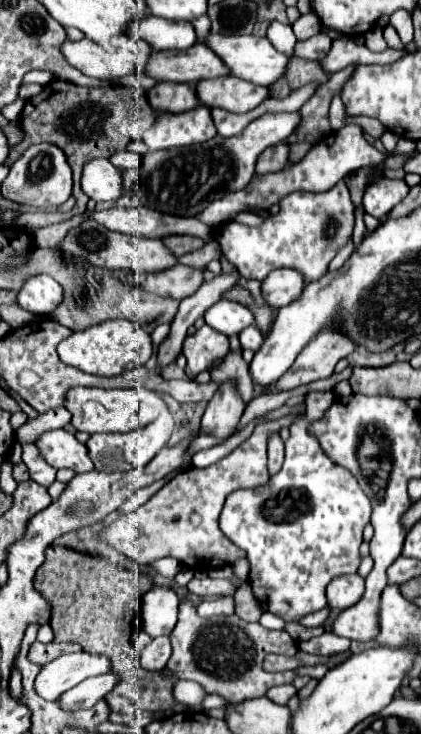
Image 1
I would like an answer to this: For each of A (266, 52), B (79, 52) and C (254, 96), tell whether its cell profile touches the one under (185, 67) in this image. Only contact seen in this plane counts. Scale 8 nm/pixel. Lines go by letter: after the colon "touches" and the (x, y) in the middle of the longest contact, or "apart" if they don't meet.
A: touches (219, 57)
B: touches (148, 61)
C: touches (211, 78)

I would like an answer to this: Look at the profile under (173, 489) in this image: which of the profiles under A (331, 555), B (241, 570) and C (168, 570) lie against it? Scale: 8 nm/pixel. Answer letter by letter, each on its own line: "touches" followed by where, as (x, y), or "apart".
A: touches (222, 509)
B: touches (236, 559)
C: touches (168, 556)

